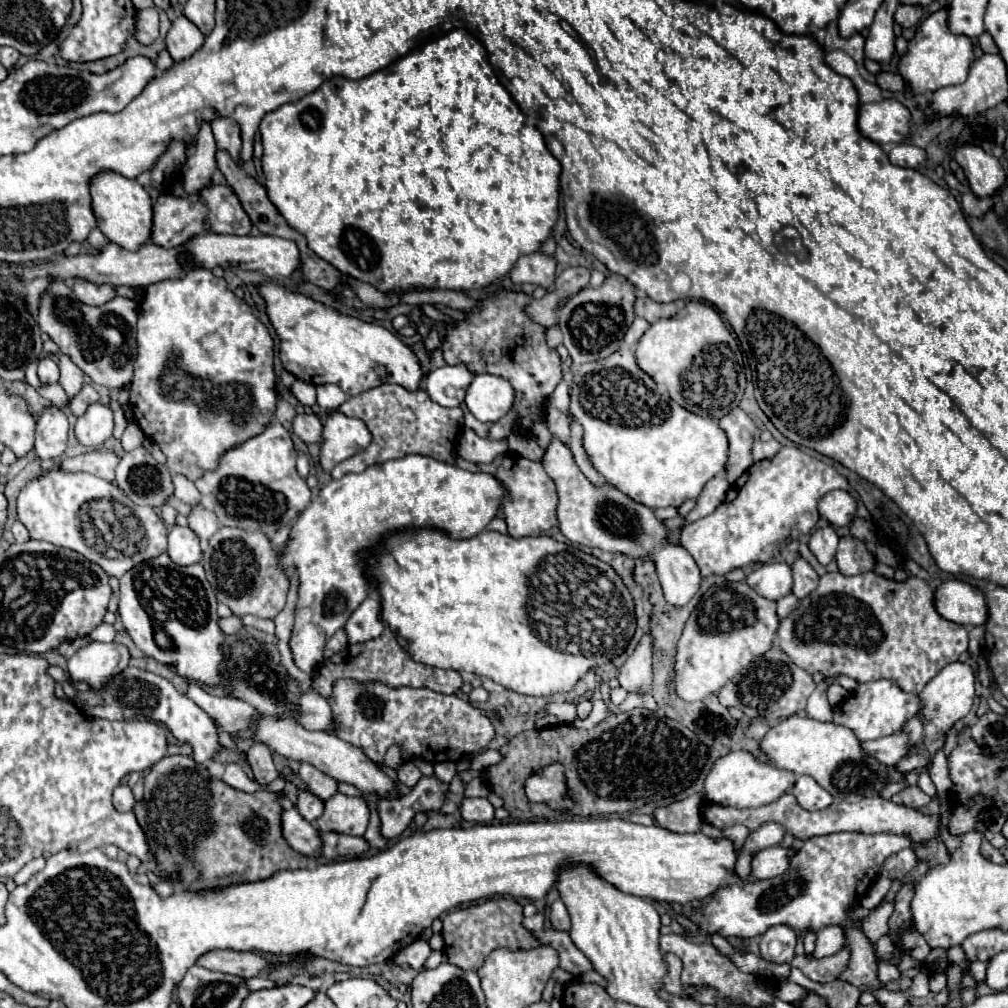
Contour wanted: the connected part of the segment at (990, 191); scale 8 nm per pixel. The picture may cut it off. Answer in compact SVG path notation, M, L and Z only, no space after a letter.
M962 145L962 149L954 149L954 159L964 169L970 189L976 197L994 197L1004 185L1006 173L1000 161L994 155L988 155L984 149Z

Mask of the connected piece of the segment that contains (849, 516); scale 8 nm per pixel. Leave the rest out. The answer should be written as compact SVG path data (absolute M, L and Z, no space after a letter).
M830 491L818 505L820 515L834 527L844 527L856 517L856 499L848 491Z

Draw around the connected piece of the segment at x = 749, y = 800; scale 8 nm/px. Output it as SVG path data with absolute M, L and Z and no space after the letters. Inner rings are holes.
M730 751L720 759L716 759L708 777L704 779L704 797L710 803L736 807L736 809L762 807L776 801L786 791L790 791L794 781L796 781L796 775L792 771L778 769L770 763L762 763L748 751Z

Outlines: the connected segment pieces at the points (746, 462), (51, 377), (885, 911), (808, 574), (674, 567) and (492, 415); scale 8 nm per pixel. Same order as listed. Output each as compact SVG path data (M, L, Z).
M740 407L734 409L734 413L728 413L726 417L722 417L720 427L728 435L728 443L730 443L730 455L728 455L724 473L728 483L732 485L754 463L750 449L752 449L756 427Z
M44 357L40 363L38 363L38 377L42 383L56 383L58 381L58 365L54 359L50 357Z
M884 901L878 909L870 911L870 915L866 919L860 919L862 921L862 931L872 943L876 943L882 935L890 933L890 929L886 927L886 921L892 915L892 911L894 911L894 905Z
M796 559L792 565L792 573L794 573L794 589L792 593L798 599L808 597L816 587L818 587L818 573L810 567L810 563L806 559Z
M556 437L546 449L542 465L546 473L552 477L552 481L556 483L556 491L560 497L560 503L558 503L560 529L572 543L600 547L604 551L624 553L630 557L654 559L656 571L662 583L664 599L674 607L684 607L698 593L702 577L694 557L690 557L690 553L686 553L684 547L672 545L666 541L668 531L664 523L656 519L650 507L632 501L630 497L626 497L624 493L618 493L618 489L610 485L602 485L600 489L594 487L574 463L570 449Z
M476 375L466 391L468 411L482 423L496 423L502 419L514 401L514 389L504 377Z

